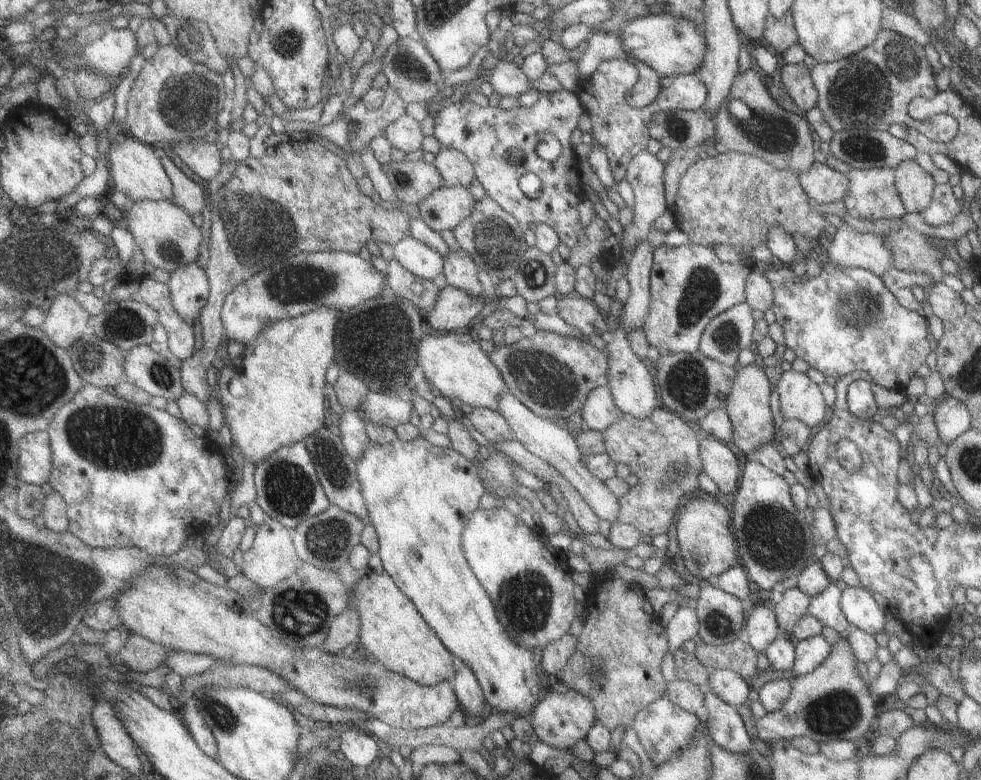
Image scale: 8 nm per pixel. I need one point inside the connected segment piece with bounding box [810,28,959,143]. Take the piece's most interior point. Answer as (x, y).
(873, 88)

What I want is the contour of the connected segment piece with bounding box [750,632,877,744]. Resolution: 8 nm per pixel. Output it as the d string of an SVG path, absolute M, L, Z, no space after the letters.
M846 632L839 633L830 654L814 670L796 675L791 681L790 696L777 710L750 723L752 733L760 740L771 744L780 739L808 738L817 743L856 741L864 737L876 720L876 705L869 693L865 680L860 677L857 658Z

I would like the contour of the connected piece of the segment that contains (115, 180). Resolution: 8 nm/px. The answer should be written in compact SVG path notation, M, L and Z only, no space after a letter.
M132 138L126 142L112 141L107 157L111 188L120 190L128 196L129 199L124 207L128 211L134 206L134 203L142 199L177 202L173 180L162 160L163 153L154 150L152 145L148 145L144 141L141 142L140 139L133 140Z

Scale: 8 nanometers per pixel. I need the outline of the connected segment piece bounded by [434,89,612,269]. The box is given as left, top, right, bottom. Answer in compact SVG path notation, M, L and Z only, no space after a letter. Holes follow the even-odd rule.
M561 89L543 93L539 100L530 107L515 106L502 109L500 106L480 106L469 101L452 103L441 109L436 120L435 136L443 149L458 149L468 155L474 165L475 178L484 187L486 196L504 204L508 213L524 227L528 223L540 223L551 226L561 242L570 248L568 264L575 269L580 265L590 265L591 260L599 260L606 248L604 240L612 233L608 225L596 214L587 227L579 225L578 205L587 198L587 188L581 181L578 159L570 145L570 134L578 127L584 107L573 91ZM540 132L548 132L558 138L561 152L554 160L544 160L536 155L536 146L540 144ZM512 149L522 149L525 161L516 168L508 164L505 156ZM532 172L541 180L542 192L536 198L524 195L518 186L518 180L524 174Z

